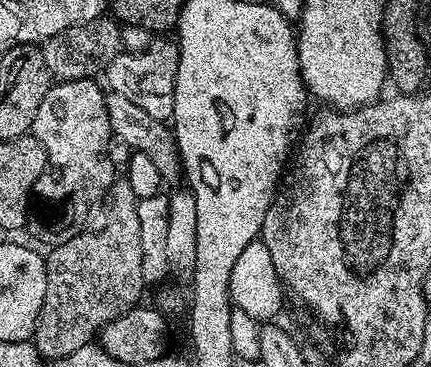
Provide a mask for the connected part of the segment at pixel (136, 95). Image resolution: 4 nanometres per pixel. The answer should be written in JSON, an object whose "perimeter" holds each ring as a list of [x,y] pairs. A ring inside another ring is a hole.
{"perimeter":[[[166,37],[152,39],[149,46],[141,51],[122,51],[103,72],[106,87],[133,101],[155,119],[167,122],[173,117],[175,76],[178,75],[180,47]]]}

